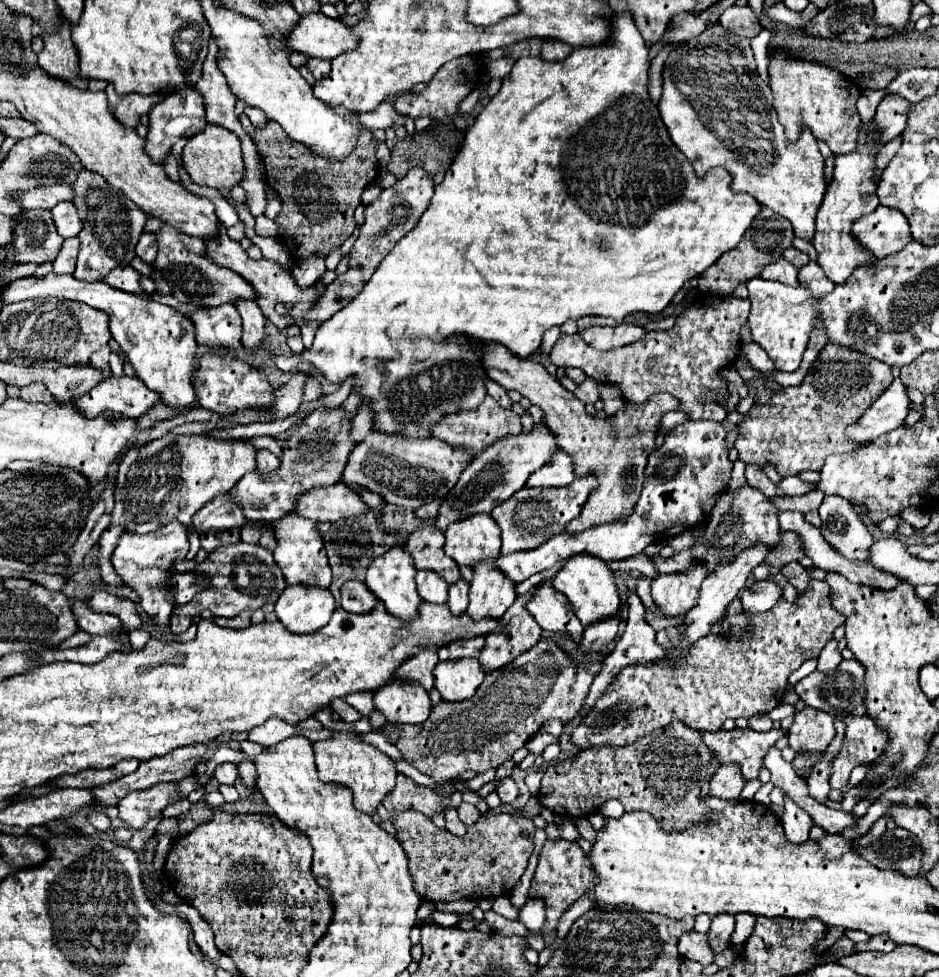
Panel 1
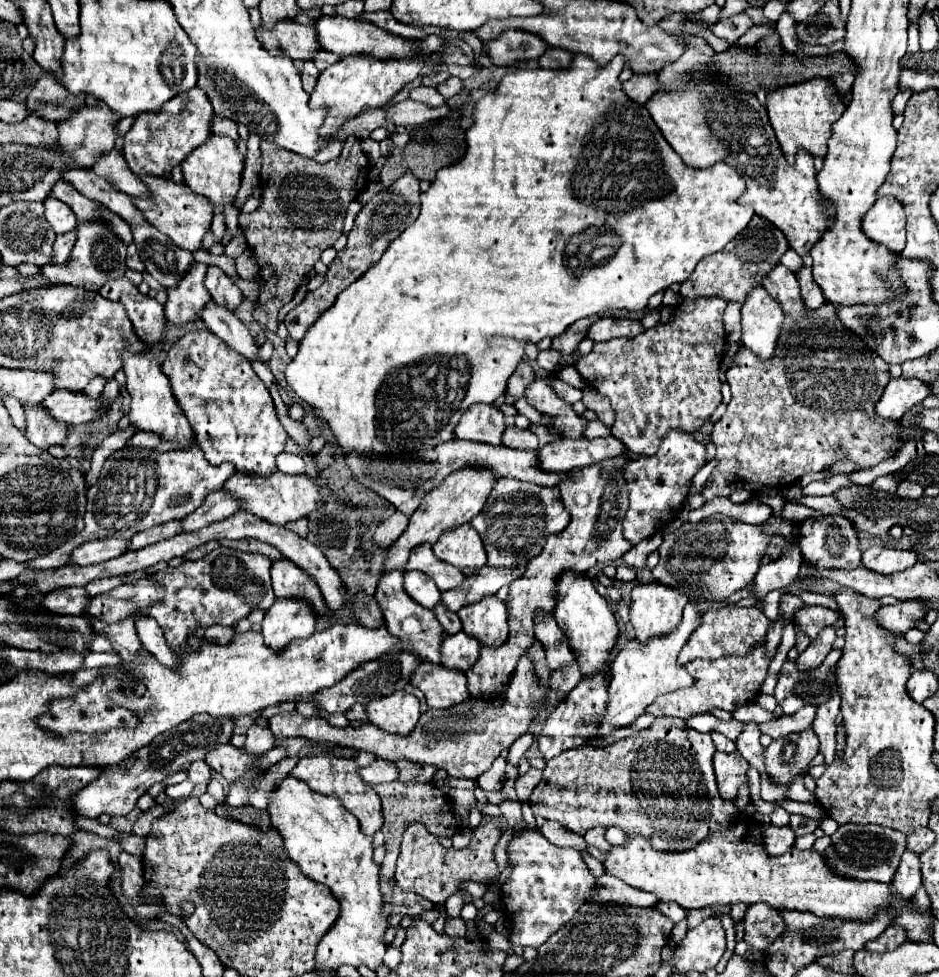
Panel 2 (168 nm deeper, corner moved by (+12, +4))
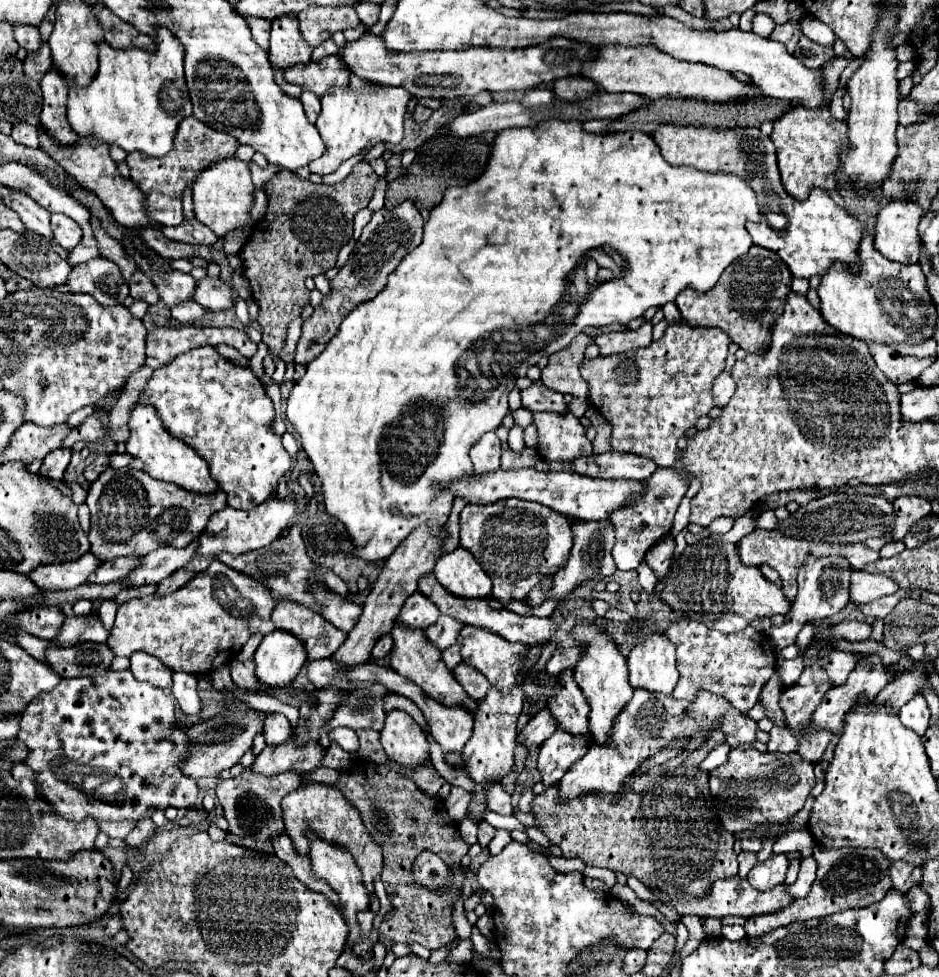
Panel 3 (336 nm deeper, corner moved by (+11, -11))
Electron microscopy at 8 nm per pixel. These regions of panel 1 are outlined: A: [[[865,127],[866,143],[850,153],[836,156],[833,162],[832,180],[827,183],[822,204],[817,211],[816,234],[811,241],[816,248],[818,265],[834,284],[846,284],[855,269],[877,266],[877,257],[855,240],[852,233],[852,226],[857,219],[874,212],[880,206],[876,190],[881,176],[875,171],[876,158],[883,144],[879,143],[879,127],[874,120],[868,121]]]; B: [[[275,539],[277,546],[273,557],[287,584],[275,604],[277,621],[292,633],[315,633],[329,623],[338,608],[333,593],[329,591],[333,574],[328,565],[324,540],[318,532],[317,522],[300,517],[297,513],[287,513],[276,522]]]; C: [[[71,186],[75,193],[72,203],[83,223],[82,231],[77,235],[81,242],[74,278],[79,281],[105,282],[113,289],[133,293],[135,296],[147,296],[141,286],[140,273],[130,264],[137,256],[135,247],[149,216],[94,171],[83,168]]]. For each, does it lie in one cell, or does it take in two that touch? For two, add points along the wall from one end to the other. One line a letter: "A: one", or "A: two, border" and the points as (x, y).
A: one
B: two, border (287, 586), (290, 584), (303, 584), (328, 589)
C: two, border (129, 266), (116, 267), (104, 279), (105, 281)

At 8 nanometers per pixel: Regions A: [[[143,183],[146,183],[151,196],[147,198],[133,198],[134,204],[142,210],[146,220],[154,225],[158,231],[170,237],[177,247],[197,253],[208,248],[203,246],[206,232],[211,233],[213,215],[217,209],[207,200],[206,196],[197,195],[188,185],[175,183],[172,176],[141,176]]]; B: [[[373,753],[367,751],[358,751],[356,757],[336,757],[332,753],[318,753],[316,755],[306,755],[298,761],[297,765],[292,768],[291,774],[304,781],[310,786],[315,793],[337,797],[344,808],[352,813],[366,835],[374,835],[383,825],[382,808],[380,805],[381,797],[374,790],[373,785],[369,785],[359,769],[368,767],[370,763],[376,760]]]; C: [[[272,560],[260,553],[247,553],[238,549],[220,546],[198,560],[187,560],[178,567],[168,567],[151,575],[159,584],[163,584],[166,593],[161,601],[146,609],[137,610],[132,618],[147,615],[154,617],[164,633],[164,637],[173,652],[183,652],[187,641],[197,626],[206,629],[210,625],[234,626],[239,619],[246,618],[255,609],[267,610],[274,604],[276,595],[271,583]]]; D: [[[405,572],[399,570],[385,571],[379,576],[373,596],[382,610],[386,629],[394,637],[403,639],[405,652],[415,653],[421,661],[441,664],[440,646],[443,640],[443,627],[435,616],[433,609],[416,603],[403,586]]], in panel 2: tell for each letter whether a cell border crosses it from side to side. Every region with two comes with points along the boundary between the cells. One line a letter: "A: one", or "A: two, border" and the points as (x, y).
A: one
B: one
C: one
D: one

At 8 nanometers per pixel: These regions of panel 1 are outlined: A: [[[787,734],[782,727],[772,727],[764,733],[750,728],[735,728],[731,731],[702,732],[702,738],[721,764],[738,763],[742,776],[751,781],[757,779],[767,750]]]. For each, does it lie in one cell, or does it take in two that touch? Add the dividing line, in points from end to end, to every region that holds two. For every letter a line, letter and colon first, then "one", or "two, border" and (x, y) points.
A: one

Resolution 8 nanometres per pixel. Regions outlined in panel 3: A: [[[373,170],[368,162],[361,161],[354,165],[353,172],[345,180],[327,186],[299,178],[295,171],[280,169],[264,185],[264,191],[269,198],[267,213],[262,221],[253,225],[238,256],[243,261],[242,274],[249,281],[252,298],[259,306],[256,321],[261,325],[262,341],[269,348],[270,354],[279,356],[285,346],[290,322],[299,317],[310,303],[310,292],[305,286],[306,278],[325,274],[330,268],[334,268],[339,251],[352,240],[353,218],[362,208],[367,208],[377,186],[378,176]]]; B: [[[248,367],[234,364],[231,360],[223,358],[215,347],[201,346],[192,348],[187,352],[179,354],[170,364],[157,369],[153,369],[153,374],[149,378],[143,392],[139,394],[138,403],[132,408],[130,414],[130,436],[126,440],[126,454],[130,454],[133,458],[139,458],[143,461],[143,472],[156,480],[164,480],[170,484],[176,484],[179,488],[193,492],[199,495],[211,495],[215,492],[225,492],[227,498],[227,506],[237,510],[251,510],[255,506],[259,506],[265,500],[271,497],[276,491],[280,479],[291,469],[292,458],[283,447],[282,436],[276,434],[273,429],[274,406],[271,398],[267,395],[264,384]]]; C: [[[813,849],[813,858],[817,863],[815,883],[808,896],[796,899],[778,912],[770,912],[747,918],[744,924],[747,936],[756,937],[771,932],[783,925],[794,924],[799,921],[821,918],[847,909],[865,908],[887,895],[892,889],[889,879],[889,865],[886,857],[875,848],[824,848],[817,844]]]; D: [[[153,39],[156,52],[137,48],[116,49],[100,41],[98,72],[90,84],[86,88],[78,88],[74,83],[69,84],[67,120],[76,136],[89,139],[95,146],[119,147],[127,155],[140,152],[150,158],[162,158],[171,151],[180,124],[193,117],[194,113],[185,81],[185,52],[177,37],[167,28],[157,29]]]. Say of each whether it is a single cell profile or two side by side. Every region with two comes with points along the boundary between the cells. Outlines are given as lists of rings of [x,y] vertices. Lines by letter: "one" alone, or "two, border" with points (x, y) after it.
A: one
B: two, border (137, 403), (150, 404), (155, 409), (162, 425), (207, 464), (208, 472), (220, 490)
C: one
D: one

